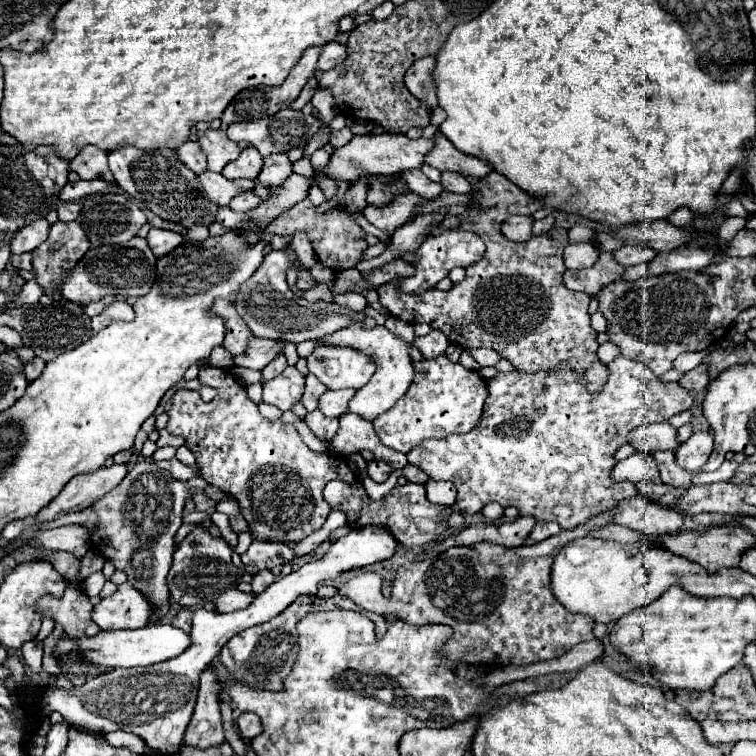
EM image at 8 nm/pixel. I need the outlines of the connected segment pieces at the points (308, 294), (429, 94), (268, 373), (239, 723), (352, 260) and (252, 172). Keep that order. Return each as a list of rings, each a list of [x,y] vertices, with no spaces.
[[[317,285],[310,290],[301,291],[297,290],[297,292],[301,292],[303,297],[311,302],[316,302],[323,300],[324,302],[333,302],[333,296],[330,289],[327,286]]]
[[[426,56],[426,58],[414,62],[410,66],[410,70],[406,72],[406,78],[404,78],[406,88],[412,92],[412,96],[428,102],[430,108],[438,106],[436,86],[434,86],[434,80],[432,80],[434,66],[436,66],[436,56]]]
[[[280,354],[274,362],[270,362],[264,370],[262,370],[262,380],[266,382],[266,380],[272,380],[272,378],[276,378],[278,374],[282,374],[282,370],[286,368],[286,358],[284,358],[284,354]]]
[[[244,712],[238,720],[236,720],[236,728],[240,732],[240,736],[244,740],[252,740],[262,732],[262,722],[254,712]]]
[[[308,198],[304,202],[298,202],[296,206],[292,206],[280,218],[276,218],[272,222],[272,226],[268,224],[268,228],[262,230],[260,234],[266,240],[270,232],[272,234],[280,234],[280,236],[292,236],[292,234],[296,234],[296,230],[308,234],[308,238],[312,242],[312,248],[314,248],[314,252],[318,256],[318,260],[322,264],[326,264],[328,268],[332,268],[334,272],[340,272],[340,268],[342,270],[354,268],[360,262],[364,250],[368,248],[366,246],[366,240],[364,240],[364,230],[354,222],[354,218],[350,216],[348,210],[334,208],[334,210],[328,210],[324,214],[316,214],[314,212],[314,206],[312,206],[312,202]]]
[[[244,148],[240,158],[236,162],[230,162],[224,170],[222,176],[228,180],[236,180],[236,178],[250,178],[254,180],[262,170],[262,156],[256,148]]]

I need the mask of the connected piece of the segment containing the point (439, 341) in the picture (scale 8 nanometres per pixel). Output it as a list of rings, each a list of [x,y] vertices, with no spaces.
[[[432,330],[426,336],[416,336],[414,344],[422,352],[422,356],[430,360],[430,358],[436,358],[436,356],[440,356],[440,354],[446,352],[448,338],[440,330]]]

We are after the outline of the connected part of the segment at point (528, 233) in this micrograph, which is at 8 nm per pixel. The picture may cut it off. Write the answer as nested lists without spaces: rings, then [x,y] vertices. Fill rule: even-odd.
[[[510,216],[502,224],[502,234],[512,242],[526,242],[532,238],[532,222],[530,216]]]

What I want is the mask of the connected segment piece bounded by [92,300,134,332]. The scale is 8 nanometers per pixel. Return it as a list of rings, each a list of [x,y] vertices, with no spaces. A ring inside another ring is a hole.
[[[118,300],[114,304],[110,304],[100,316],[92,318],[92,328],[94,332],[100,332],[102,328],[106,328],[110,322],[118,322],[118,320],[134,320],[134,310],[130,304]]]

